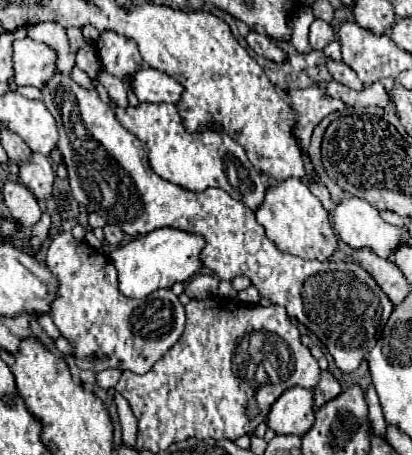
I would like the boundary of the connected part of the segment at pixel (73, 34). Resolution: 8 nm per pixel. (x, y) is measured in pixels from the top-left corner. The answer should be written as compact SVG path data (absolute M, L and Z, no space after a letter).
M67 28L67 36L69 36L69 42L71 42L71 50L73 52L77 52L83 44L85 44L85 40L83 40L83 34L81 34L81 28Z

